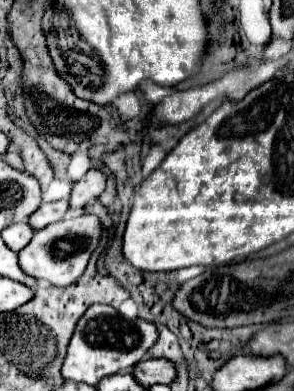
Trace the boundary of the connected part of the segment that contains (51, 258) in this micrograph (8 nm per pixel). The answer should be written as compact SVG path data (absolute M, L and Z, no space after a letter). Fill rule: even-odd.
M95 215L63 219L35 233L31 243L23 251L19 251L19 265L27 275L35 279L47 279L57 287L67 287L83 275L91 259L91 253L99 247L101 239L103 239L103 225Z

